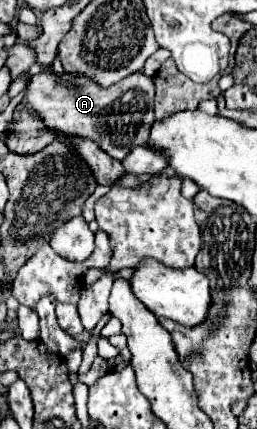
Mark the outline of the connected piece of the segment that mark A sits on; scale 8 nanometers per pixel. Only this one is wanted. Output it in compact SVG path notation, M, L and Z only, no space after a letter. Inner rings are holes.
M40 72L32 78L24 100L18 104L18 110L20 108L38 112L50 128L60 130L66 136L72 134L94 140L108 156L122 162L130 148L146 142L150 124L154 122L154 84L152 78L136 72L104 90L84 76L56 76L54 72Z

